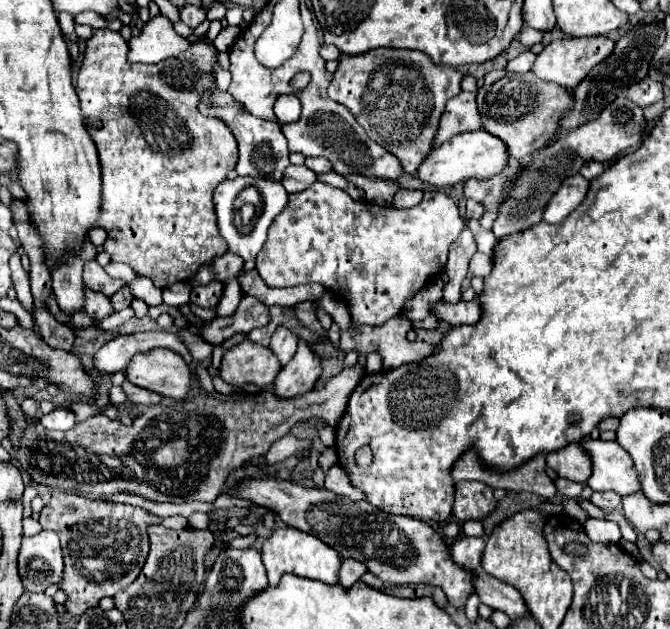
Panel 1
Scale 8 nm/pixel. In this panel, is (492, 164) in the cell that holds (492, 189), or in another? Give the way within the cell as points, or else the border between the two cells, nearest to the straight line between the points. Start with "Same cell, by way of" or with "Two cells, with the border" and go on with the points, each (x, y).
Two cells, with the border (465, 183), (469, 180), (485, 181), (495, 177), (504, 170), (504, 167), (506, 167), (511, 158)

